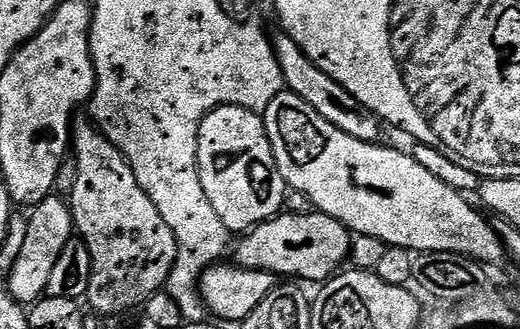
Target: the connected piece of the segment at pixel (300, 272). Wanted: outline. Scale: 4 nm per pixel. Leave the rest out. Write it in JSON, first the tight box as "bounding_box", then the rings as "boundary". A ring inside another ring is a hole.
{"bounding_box":[234,211,352,283],"boundary":[[[283,211],[264,225],[256,225],[246,235],[240,236],[239,246],[238,241],[234,246],[234,260],[244,269],[264,269],[283,279],[323,283],[340,272],[339,264],[348,260],[352,240],[351,230],[329,215],[318,211],[311,214]]]}

